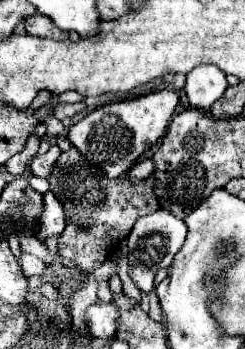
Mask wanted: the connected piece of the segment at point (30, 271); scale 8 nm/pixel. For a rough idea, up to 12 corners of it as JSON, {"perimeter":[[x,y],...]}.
{"perimeter":[[22,252],[26,278],[52,274],[42,260]]}

